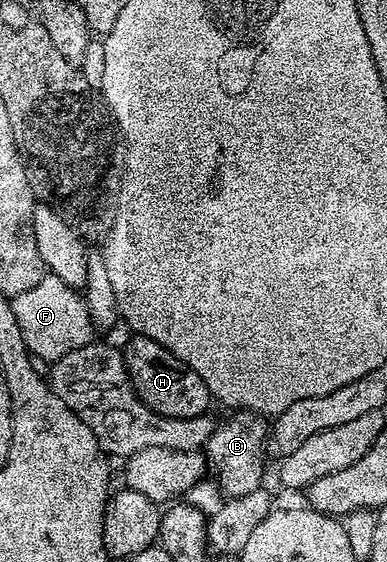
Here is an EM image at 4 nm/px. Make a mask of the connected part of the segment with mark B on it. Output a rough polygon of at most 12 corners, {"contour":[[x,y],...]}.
{"contour":[[233,411],[204,447],[228,498],[261,489],[269,421]]}

